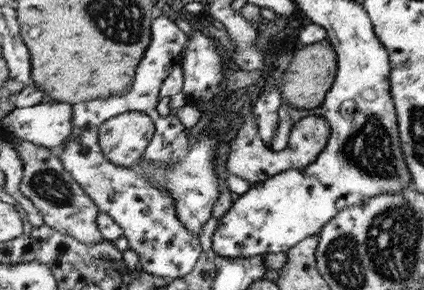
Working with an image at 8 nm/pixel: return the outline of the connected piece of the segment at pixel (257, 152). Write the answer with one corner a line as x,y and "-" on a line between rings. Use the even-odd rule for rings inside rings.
251,111
246,114
246,118
241,120
238,130
234,131
234,136
229,142
231,151
228,152
227,160
227,169
230,174
239,176
251,184
263,183
267,178
288,169
303,169
316,160
319,152
324,150
329,141
330,128
327,120
323,116
312,115
295,122
295,126
290,130
287,146
284,150
272,151
261,137
257,119

